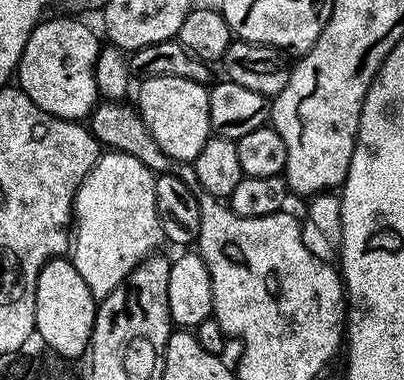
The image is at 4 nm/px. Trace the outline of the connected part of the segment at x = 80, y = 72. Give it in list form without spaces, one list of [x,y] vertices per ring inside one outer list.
[[[47,20],[37,24],[26,42],[18,69],[19,87],[50,115],[83,121],[98,103],[96,61],[102,51],[101,37],[76,20]]]

